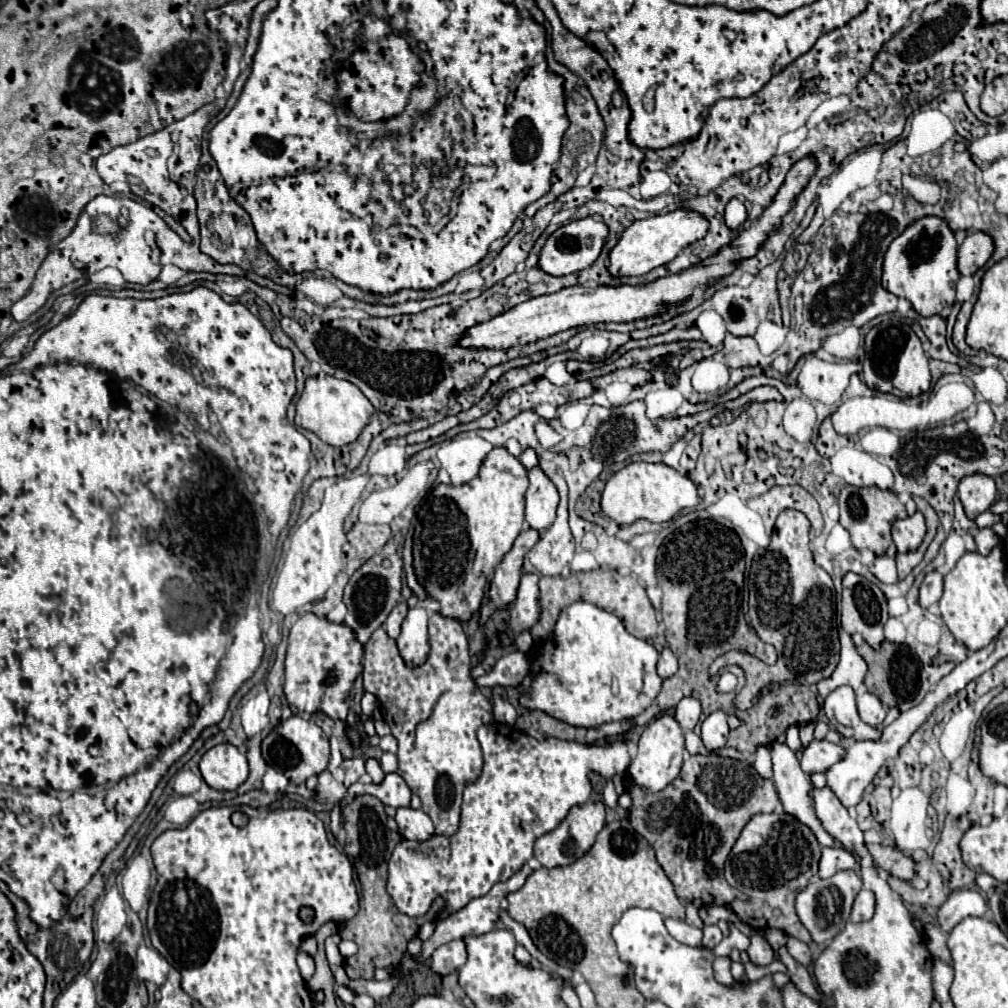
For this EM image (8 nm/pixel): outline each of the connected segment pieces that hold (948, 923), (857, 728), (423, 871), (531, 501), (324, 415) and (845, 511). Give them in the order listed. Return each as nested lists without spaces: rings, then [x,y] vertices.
[[[952,891],[946,903],[938,909],[938,925],[944,933],[956,927],[964,917],[982,917],[988,911],[984,897],[978,891]]]
[[[838,687],[824,701],[824,713],[840,735],[852,739],[878,739],[880,731],[866,725],[856,707],[856,695],[852,687]]]
[[[492,723],[482,725],[478,729],[478,741],[484,753],[484,769],[474,783],[468,783],[464,789],[462,801],[462,815],[460,827],[454,835],[432,835],[426,841],[408,841],[402,839],[394,849],[390,863],[388,863],[388,893],[394,899],[394,905],[400,913],[420,917],[424,915],[436,897],[446,901],[442,911],[442,919],[450,917],[454,911],[460,911],[468,901],[486,895],[492,885],[510,879],[514,873],[522,869],[526,861],[532,859],[534,841],[544,833],[550,833],[562,819],[566,819],[568,811],[574,805],[582,805],[590,799],[590,781],[588,775],[591,771],[601,775],[616,775],[628,769],[630,757],[626,751],[626,743],[618,741],[610,747],[598,745],[584,745],[576,741],[562,741],[562,739],[546,739],[536,741],[534,737],[518,731],[512,725]]]
[[[536,465],[528,471],[528,479],[530,479],[530,487],[526,491],[526,523],[532,529],[544,531],[556,519],[558,489],[546,477],[546,473],[542,471],[540,465]]]
[[[322,373],[306,379],[304,391],[296,403],[296,425],[316,433],[328,445],[344,447],[358,439],[362,429],[370,421],[372,413],[374,413],[372,403],[354,383]]]
[[[846,485],[838,497],[838,505],[840,505],[840,525],[848,529],[852,543],[856,549],[872,549],[876,555],[886,553],[888,545],[892,543],[892,535],[890,535],[890,527],[896,519],[904,519],[906,507],[904,503],[898,499],[898,495],[894,491],[882,491],[878,487],[850,487]]]

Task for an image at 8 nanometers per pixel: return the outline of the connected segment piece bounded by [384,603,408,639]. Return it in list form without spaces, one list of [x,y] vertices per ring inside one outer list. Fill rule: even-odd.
[[[398,603],[392,611],[390,611],[390,615],[388,615],[388,619],[386,619],[386,625],[384,625],[384,629],[386,629],[386,633],[390,635],[390,637],[398,637],[400,635],[400,625],[402,625],[402,619],[406,617],[406,613],[408,613],[408,605],[406,603]]]

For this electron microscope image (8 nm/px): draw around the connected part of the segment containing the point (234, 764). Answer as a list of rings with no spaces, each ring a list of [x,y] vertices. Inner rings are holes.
[[[220,743],[208,749],[200,759],[204,781],[220,791],[232,791],[248,777],[248,761],[234,745]]]

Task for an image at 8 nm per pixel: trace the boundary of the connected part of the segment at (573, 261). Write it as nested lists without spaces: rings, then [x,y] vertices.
[[[592,217],[576,219],[576,221],[562,225],[544,243],[544,247],[540,251],[540,261],[538,261],[540,269],[548,275],[570,275],[570,273],[590,267],[596,261],[596,257],[600,255],[606,235],[608,235],[608,227],[604,223],[594,221]]]

